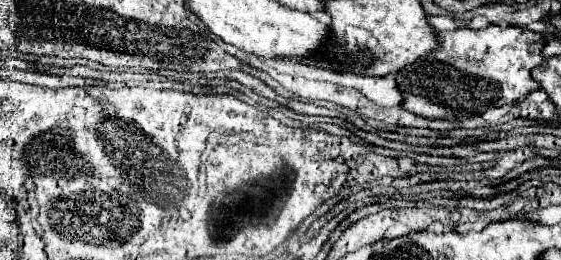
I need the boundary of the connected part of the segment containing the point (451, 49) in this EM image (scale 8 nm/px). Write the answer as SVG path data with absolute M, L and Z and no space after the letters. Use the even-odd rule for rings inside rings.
M489 25L479 31L469 27L443 31L437 37L441 41L437 51L397 73L397 85L405 97L403 107L411 113L429 119L481 115L489 107L515 103L539 87L531 77L531 69L545 61L541 55L545 41L535 31Z

